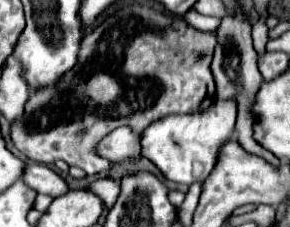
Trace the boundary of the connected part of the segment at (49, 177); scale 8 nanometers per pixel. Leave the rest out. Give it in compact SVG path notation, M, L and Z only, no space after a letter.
M28 163L22 179L32 189L36 189L38 193L46 193L46 195L60 197L60 195L64 195L68 191L66 181L56 171L52 171L46 165L40 165L40 163Z

